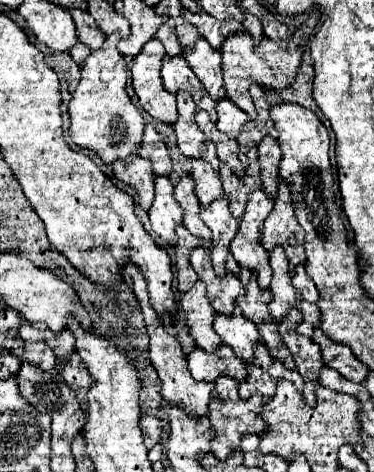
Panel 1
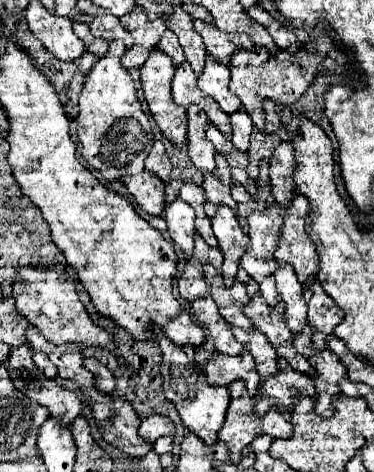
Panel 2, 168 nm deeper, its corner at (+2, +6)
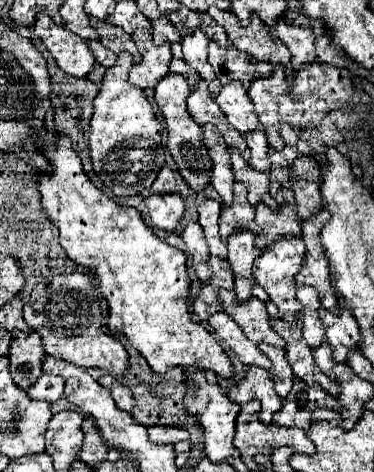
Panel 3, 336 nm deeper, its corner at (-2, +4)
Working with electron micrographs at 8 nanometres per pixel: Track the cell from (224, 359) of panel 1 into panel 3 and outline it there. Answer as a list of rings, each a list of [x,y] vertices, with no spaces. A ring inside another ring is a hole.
[[[249,367],[245,371],[245,377],[229,387],[227,395],[233,401],[237,401],[239,405],[243,405],[251,399],[259,399],[261,409],[265,409],[260,412],[259,418],[266,425],[272,423],[273,413],[281,409],[281,397],[275,393],[271,373],[261,367]]]

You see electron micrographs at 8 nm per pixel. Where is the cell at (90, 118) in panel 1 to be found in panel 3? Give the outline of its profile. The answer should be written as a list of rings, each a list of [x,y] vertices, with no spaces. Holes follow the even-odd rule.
[[[123,51],[121,55],[117,55],[115,65],[105,71],[99,95],[93,101],[93,117],[89,129],[89,151],[93,169],[103,185],[119,197],[127,197],[127,171],[129,195],[139,195],[151,187],[157,171],[165,163],[161,145],[161,123],[157,121],[151,103],[145,99],[145,93],[127,81],[131,65],[131,53]]]

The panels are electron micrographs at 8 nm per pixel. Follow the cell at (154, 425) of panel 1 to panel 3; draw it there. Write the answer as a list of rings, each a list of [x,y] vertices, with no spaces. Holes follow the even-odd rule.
[[[153,425],[153,427],[147,427],[147,431],[149,431],[149,439],[153,443],[177,443],[177,441],[187,441],[189,439],[189,431],[177,429],[177,427]]]

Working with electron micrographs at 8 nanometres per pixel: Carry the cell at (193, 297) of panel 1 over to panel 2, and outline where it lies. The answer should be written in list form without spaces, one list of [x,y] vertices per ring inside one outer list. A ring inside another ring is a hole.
[[[211,297],[205,299],[197,299],[195,303],[191,303],[193,307],[193,315],[197,319],[197,323],[203,327],[203,331],[213,339],[215,349],[219,353],[227,353],[227,355],[241,355],[245,351],[245,347],[233,337],[227,321],[219,315],[217,305]]]

